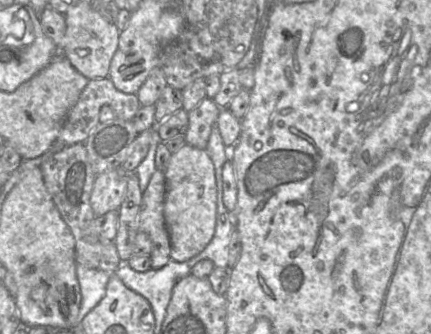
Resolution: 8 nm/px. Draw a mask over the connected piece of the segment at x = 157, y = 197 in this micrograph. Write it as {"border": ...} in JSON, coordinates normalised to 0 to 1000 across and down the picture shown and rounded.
{"border":[[[362,506],[341,563],[332,572],[329,614],[323,644],[323,692],[339,698],[353,725],[348,757],[353,808],[369,808],[397,781],[397,731],[381,653],[381,608],[385,584],[385,542],[381,515]]]}

